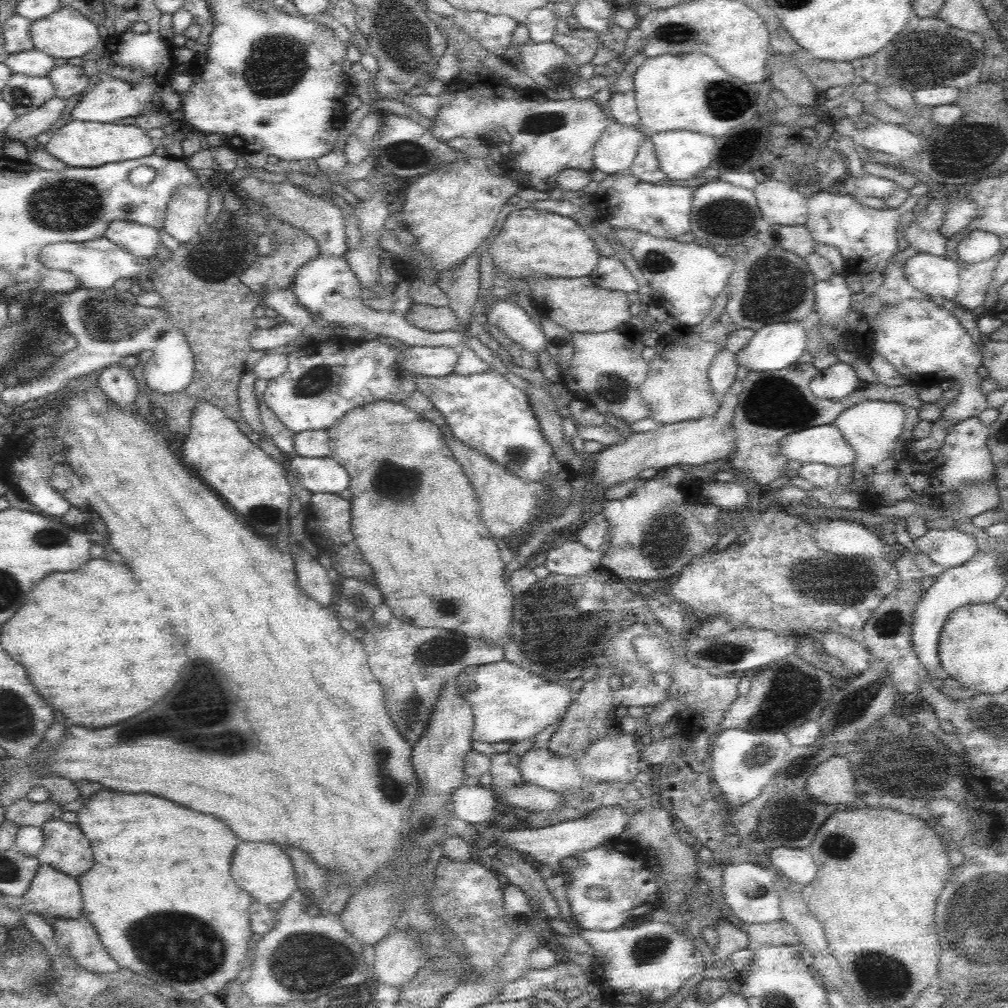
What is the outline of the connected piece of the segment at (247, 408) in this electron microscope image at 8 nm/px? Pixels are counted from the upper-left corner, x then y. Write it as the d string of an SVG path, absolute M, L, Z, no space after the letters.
M247 369L241 376L237 388L237 399L243 419L254 432L264 432L260 421L259 402L255 391L255 382L258 380L255 372Z

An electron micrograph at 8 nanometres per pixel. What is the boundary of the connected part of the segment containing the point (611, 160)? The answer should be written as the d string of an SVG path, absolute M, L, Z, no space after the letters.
M618 123L610 124L594 145L595 169L606 174L630 170L640 140L644 140L646 136L647 134L641 128Z

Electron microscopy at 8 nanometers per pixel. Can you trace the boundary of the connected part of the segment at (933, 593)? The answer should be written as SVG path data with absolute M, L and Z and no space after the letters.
M994 549L978 551L968 562L955 566L936 575L935 582L926 590L926 594L916 606L912 622L912 645L914 651L928 674L941 668L939 657L939 640L946 618L959 607L976 604L992 603L1002 594L1007 586L1006 577L1000 573L998 553Z

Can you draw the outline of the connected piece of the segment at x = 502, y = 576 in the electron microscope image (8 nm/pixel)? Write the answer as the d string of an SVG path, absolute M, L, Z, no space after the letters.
M381 400L352 409L327 429L327 433L330 457L344 467L350 476L349 490L352 498L349 501L351 502L352 535L363 557L370 563L373 570L372 581L380 589L383 601L389 606L393 616L420 627L458 631L468 637L482 639L492 645L500 646L503 650L506 641L511 637L510 629L516 596L508 583L508 576L504 573L506 563L500 557L501 542L492 538L488 527L484 525L482 516L480 516L478 495L460 464L453 458L439 426L422 418L422 415L415 413L404 403Z

